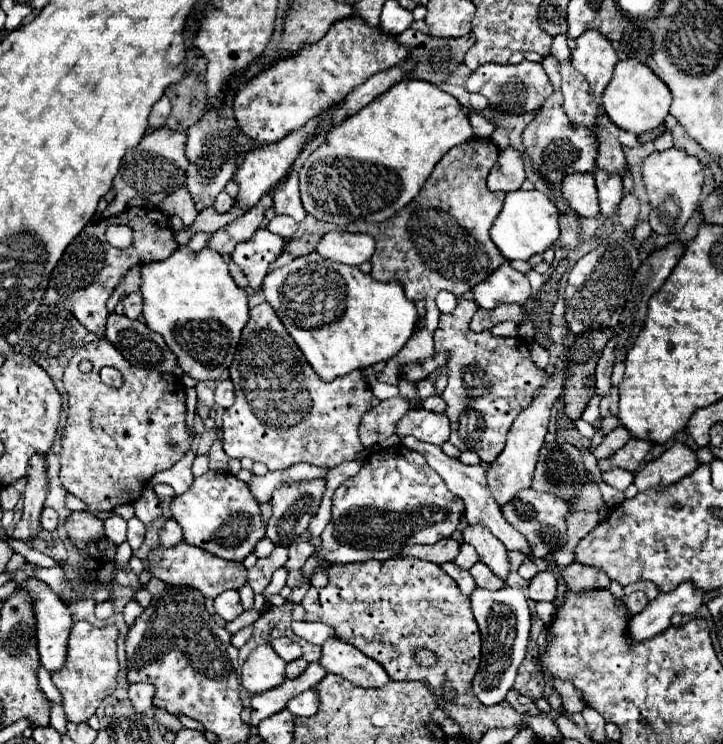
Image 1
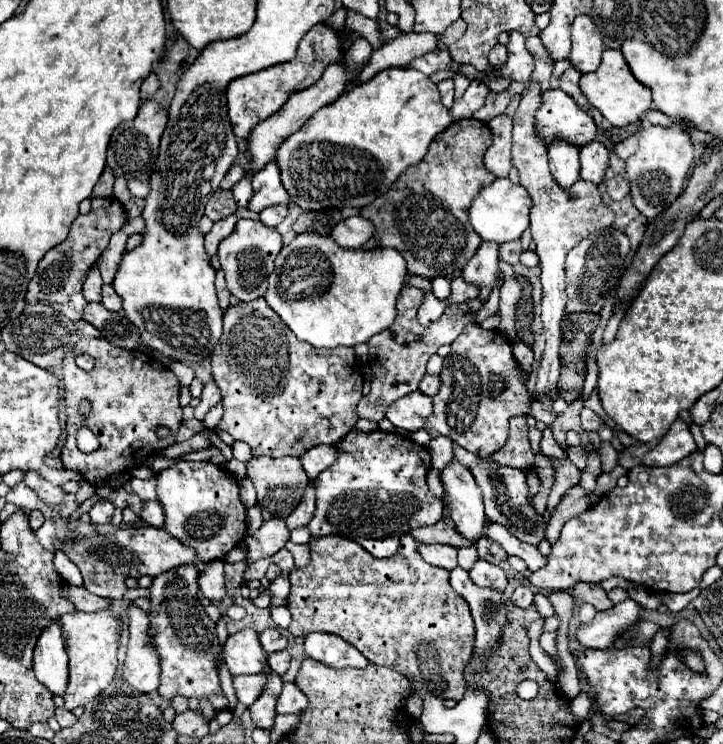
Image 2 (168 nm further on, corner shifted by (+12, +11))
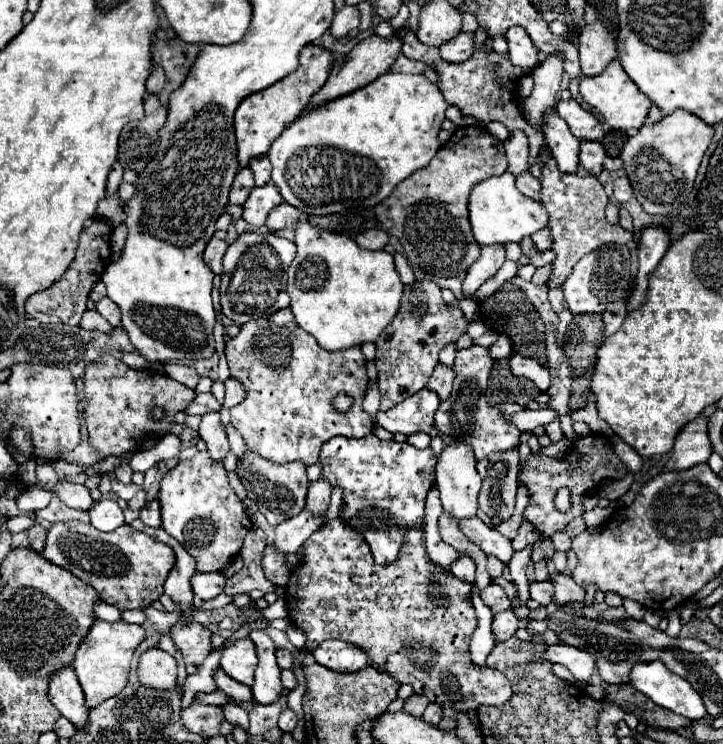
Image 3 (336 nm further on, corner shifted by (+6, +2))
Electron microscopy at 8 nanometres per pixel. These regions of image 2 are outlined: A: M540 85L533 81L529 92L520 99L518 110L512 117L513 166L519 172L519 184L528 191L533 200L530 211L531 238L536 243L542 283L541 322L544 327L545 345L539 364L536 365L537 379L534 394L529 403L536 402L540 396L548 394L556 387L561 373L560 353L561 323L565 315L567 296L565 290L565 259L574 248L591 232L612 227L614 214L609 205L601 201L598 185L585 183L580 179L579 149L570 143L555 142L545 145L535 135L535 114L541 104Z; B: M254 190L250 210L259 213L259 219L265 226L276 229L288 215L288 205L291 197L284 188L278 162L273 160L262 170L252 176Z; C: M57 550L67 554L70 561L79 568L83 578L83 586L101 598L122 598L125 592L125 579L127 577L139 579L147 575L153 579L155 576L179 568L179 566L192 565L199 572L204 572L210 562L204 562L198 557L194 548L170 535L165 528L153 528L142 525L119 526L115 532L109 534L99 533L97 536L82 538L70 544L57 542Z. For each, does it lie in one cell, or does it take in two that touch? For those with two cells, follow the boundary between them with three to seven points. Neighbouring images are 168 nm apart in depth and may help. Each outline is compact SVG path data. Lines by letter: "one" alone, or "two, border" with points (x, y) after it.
A: two, border (547, 145), (548, 169), (553, 179), (564, 188), (569, 187), (579, 179)
B: two, border (287, 205), (285, 203), (267, 205), (258, 212)
C: one

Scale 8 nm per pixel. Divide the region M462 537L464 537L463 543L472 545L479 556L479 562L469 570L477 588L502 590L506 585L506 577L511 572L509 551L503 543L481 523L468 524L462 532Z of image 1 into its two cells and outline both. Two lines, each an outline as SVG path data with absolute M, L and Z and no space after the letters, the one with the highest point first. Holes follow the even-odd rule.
M481 523L468 524L462 532L462 537L464 537L463 543L472 545L476 549L479 562L485 563L495 575L506 580L511 572L508 560L509 551L496 536L492 535L488 527Z
M478 562L471 567L469 573L472 575L477 588L489 589L490 591L502 590L506 585L506 580L495 575L485 563Z

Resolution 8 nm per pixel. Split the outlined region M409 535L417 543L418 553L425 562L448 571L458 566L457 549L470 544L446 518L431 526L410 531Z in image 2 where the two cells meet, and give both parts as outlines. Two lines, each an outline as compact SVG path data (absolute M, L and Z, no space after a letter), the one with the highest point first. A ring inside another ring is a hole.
M442 519L436 524L431 524L424 528L417 528L410 531L409 535L420 544L443 544L452 546L456 549L469 546L469 541L465 540L460 533L453 527L453 523L449 519Z
M417 543L418 553L423 560L432 566L451 571L457 568L457 549L443 544L420 544Z

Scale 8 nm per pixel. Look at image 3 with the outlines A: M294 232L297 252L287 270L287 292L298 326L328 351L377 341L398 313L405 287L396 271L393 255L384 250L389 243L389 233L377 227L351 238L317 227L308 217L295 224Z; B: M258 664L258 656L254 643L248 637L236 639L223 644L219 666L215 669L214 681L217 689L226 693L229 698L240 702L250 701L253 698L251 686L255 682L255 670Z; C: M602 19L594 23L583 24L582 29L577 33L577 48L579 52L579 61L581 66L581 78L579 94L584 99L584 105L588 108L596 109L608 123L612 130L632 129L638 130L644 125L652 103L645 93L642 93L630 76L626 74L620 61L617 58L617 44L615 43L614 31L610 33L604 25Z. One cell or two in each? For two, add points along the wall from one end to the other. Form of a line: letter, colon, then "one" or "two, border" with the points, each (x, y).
A: two, border (355, 238), (355, 242), (359, 246), (367, 249), (383, 250)
B: two, border (219, 665), (234, 679), (250, 686)
C: two, border (616, 58), (601, 73), (581, 76)

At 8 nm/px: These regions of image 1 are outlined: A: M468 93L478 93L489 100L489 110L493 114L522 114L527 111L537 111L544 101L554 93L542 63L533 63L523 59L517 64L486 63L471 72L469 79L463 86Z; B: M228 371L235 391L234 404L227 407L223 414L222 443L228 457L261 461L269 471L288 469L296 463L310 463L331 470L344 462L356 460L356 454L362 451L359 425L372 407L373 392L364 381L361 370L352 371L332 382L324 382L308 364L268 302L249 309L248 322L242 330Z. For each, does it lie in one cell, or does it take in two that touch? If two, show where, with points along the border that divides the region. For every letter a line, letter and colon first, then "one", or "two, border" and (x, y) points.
A: one
B: one

